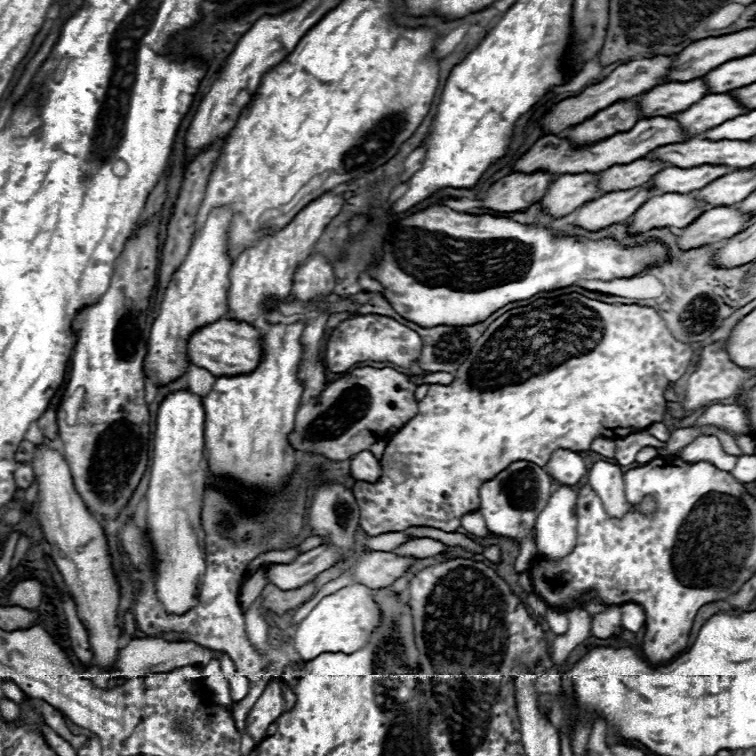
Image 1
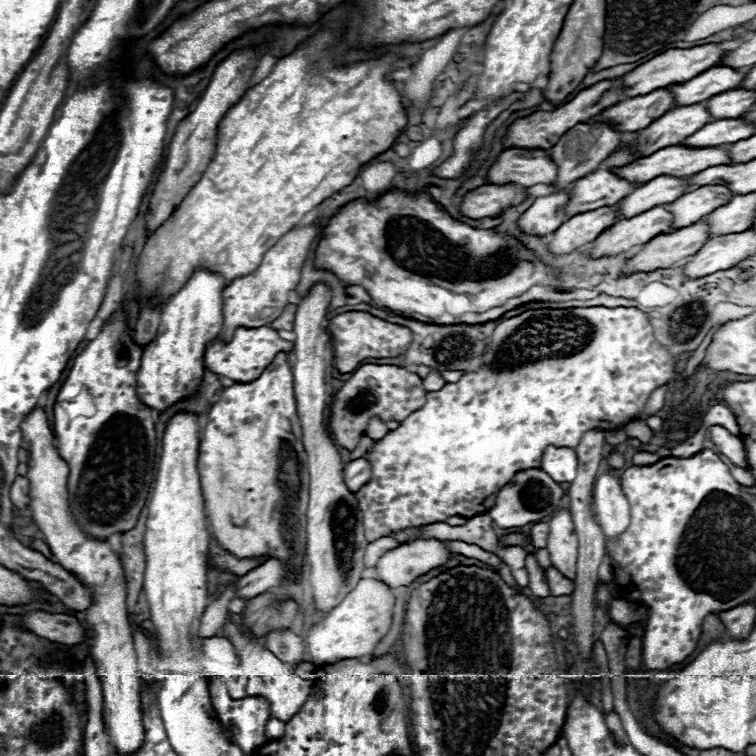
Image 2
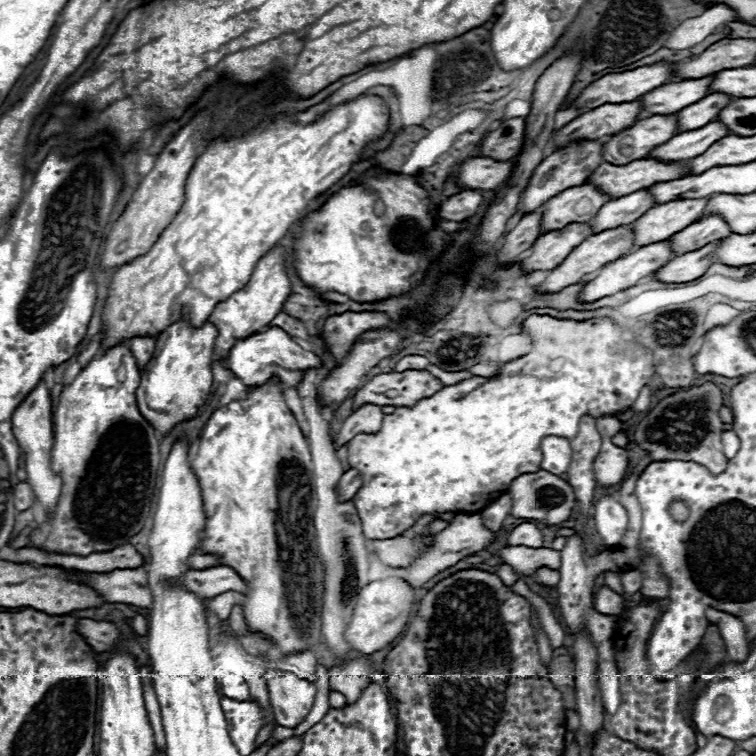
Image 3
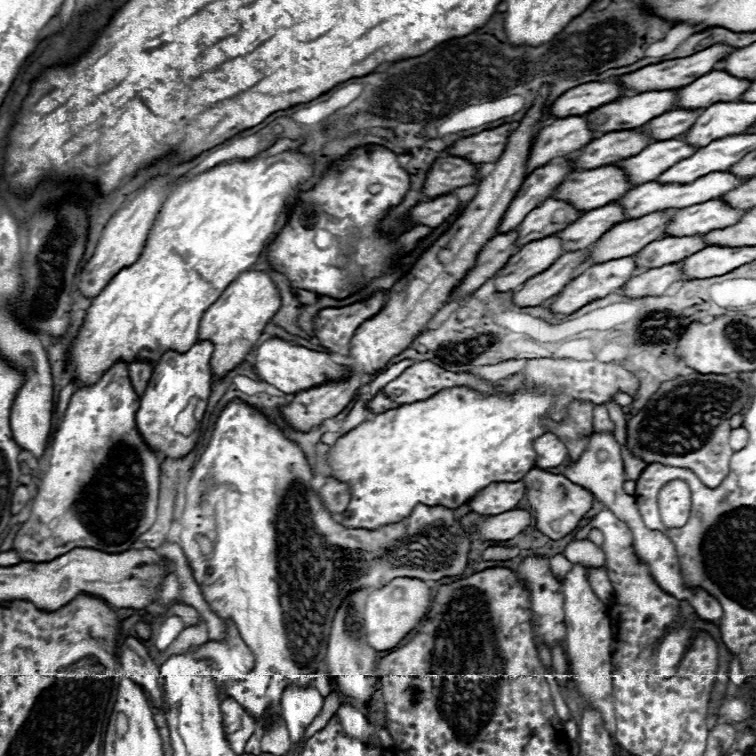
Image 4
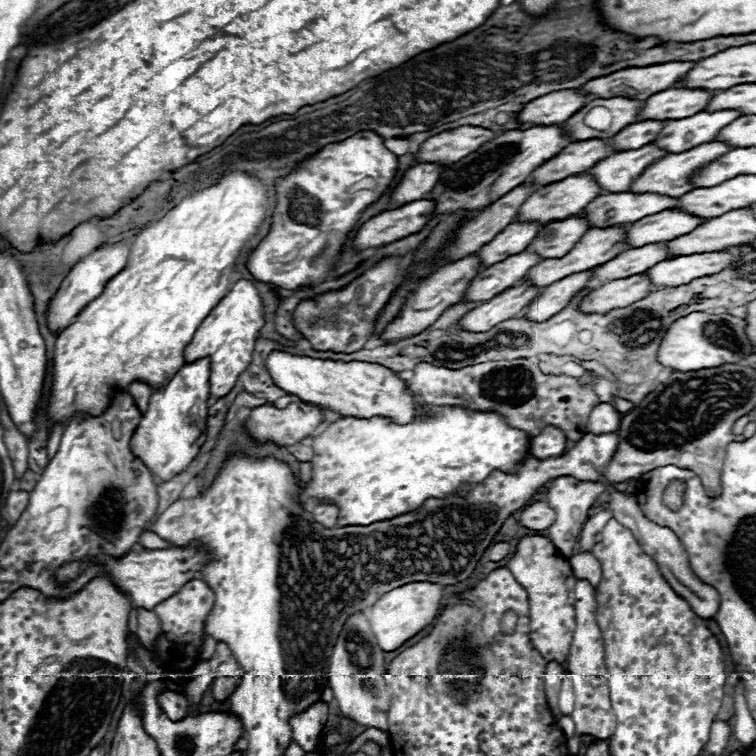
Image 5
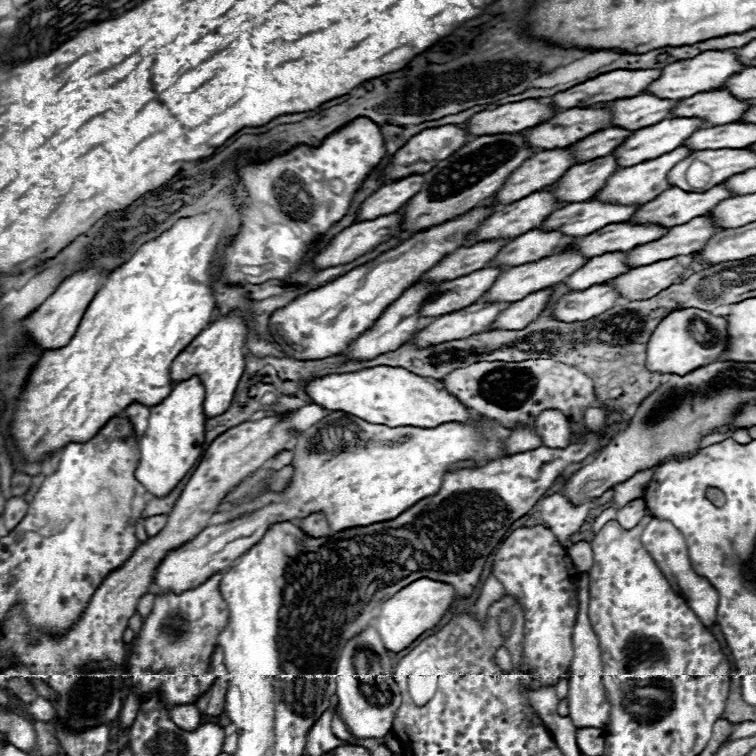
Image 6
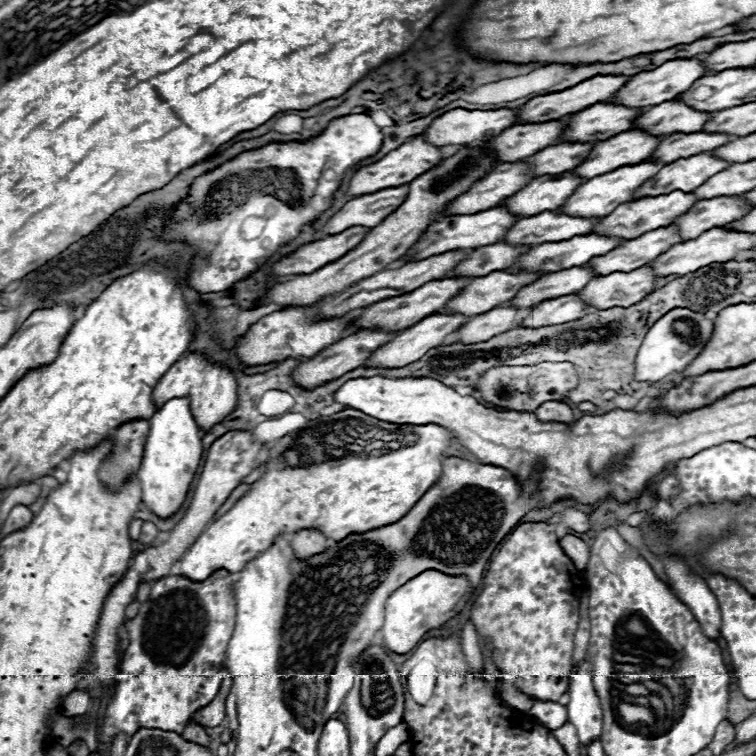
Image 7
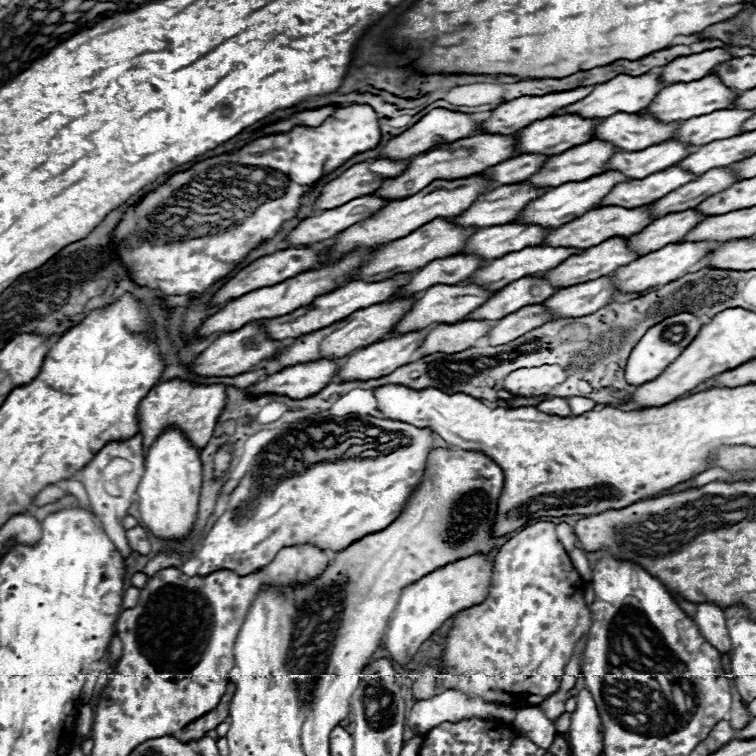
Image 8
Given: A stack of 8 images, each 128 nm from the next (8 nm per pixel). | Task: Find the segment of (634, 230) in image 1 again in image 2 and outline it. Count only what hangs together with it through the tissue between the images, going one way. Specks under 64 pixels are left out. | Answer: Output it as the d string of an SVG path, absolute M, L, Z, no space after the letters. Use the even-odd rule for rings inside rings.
M654 206L652 210L638 214L628 220L618 220L614 226L606 228L592 244L590 256L618 256L620 252L628 252L634 246L642 246L654 236L668 232L672 222L672 214L664 206Z

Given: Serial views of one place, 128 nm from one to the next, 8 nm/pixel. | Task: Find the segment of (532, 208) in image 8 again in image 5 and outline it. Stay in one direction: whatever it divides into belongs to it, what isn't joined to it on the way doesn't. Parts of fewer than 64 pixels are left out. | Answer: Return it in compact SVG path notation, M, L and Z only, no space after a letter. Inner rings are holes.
M712 142L712 144L700 144L696 148L690 148L688 152L680 154L668 154L656 164L650 164L634 182L628 192L652 192L652 194L666 194L666 196L680 196L684 192L690 192L694 186L688 184L688 178L694 170L698 170L700 164L712 162L714 158L726 154L732 150L732 146Z

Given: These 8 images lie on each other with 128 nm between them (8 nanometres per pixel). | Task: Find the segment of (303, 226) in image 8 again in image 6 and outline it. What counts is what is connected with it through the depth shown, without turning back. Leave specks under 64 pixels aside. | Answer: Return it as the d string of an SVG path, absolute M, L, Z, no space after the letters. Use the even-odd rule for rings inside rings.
M414 174L414 176L382 186L360 204L356 212L356 220L358 222L374 220L378 216L386 216L400 210L422 188L422 182L424 182L422 174Z

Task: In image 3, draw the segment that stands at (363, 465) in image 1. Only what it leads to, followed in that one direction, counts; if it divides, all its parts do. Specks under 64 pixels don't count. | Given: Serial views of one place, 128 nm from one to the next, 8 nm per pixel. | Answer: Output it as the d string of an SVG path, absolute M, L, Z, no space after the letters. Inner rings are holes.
M346 470L346 472L340 476L338 486L336 486L340 502L344 502L344 500L352 500L354 494L360 490L360 486L362 486L362 480L360 480L358 472L356 472L356 470Z

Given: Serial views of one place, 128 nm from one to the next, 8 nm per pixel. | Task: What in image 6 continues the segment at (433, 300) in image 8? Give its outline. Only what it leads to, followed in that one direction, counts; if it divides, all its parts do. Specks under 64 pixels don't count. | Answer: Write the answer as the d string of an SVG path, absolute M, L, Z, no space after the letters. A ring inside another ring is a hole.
M564 252L564 254L548 256L544 260L538 260L538 262L528 262L522 266L508 268L496 278L496 284L492 284L492 288L488 292L484 292L484 296L480 300L482 302L516 302L516 300L522 300L524 296L528 296L532 292L538 292L538 290L544 290L544 288L550 288L550 286L562 282L566 276L570 276L574 270L582 268L584 264L586 264L586 260L578 252Z

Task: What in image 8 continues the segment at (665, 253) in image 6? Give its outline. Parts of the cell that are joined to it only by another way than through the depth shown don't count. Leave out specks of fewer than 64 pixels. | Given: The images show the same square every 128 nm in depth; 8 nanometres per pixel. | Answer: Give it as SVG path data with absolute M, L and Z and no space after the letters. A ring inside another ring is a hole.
M608 238L598 246L590 246L580 254L568 256L568 260L560 262L556 268L540 274L540 278L546 278L556 288L566 288L608 276L616 268L626 266L636 258L640 256L632 254L622 238Z

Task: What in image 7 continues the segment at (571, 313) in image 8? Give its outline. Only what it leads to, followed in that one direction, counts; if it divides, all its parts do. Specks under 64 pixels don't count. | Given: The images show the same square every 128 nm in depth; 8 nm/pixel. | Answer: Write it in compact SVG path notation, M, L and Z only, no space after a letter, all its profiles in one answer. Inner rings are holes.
M648 266L632 272L612 272L608 276L592 278L580 292L576 292L588 308L606 310L612 306L632 306L650 292L654 292L654 274Z

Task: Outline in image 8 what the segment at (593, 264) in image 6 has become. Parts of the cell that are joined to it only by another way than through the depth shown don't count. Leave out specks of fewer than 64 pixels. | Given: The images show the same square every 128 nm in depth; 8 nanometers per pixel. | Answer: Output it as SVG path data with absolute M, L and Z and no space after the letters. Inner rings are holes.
M520 278L508 286L504 286L500 292L496 292L492 298L488 298L480 308L470 312L466 320L498 320L506 314L512 314L528 304L540 304L548 296L552 296L558 288L552 288L546 280L540 278Z

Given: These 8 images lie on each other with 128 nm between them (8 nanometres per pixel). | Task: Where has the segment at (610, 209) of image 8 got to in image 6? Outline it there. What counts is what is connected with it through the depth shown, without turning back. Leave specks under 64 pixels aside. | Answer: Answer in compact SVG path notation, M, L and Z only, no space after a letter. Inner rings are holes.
M714 186L714 188L706 190L706 192L684 192L680 188L670 188L670 190L664 190L660 196L656 196L654 200L642 204L628 222L630 224L648 224L648 222L652 222L652 224L664 224L668 228L678 226L678 224L686 224L692 218L710 212L720 200L730 198L730 196L734 196L734 194L730 194L724 186Z

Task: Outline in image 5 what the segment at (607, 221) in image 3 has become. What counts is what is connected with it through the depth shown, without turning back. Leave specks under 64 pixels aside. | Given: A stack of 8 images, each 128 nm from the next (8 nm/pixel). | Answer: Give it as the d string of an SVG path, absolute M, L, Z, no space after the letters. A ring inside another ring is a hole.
M582 218L556 220L546 224L526 246L526 250L532 250L542 258L560 258L566 252L570 252L572 246L580 240L580 236L588 230L590 228Z

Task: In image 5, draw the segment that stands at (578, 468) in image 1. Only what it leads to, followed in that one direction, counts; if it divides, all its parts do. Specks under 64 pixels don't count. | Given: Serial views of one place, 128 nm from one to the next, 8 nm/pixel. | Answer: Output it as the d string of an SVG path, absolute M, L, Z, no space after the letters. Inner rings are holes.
M548 424L546 428L542 428L542 432L538 436L534 436L530 454L534 454L536 458L548 458L548 456L562 456L564 450L566 450L564 432L556 426Z

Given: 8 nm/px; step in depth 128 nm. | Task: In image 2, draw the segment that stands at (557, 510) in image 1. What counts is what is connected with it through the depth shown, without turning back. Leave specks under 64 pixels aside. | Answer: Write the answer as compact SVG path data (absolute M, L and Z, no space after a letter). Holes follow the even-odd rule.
M558 510L548 524L550 524L550 538L546 548L550 552L550 560L568 580L574 582L578 540L576 540L570 510Z

